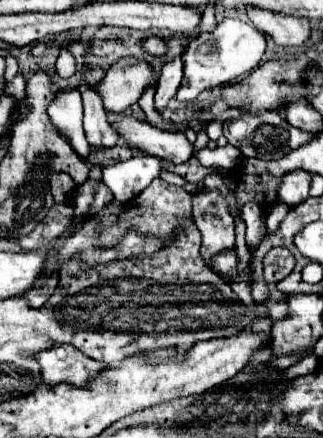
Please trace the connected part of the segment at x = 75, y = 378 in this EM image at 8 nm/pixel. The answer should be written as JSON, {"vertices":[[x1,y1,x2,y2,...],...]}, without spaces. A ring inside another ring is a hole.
{"vertices":[[62,344,58,348,42,350,34,354,34,360,40,364,40,376,42,382,48,386,70,382,74,386,86,386,86,382,98,374,98,370,104,370,106,366,88,358,86,354,78,352,70,344]]}

